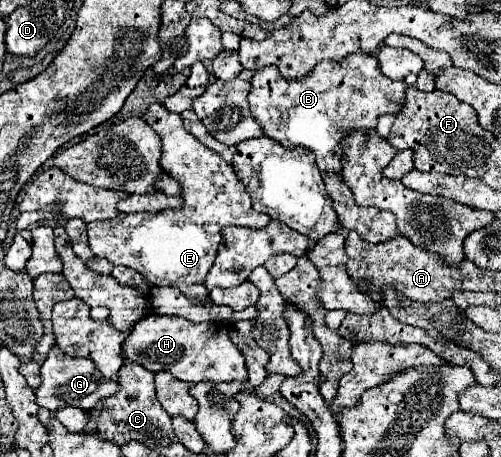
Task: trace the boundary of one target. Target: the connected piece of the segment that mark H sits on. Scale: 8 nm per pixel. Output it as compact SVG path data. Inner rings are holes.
M149 315L141 319L123 343L123 357L141 363L153 373L165 369L173 377L187 383L221 383L239 381L247 383L247 369L243 355L231 343L227 327L223 323L191 323L183 317L159 317Z

